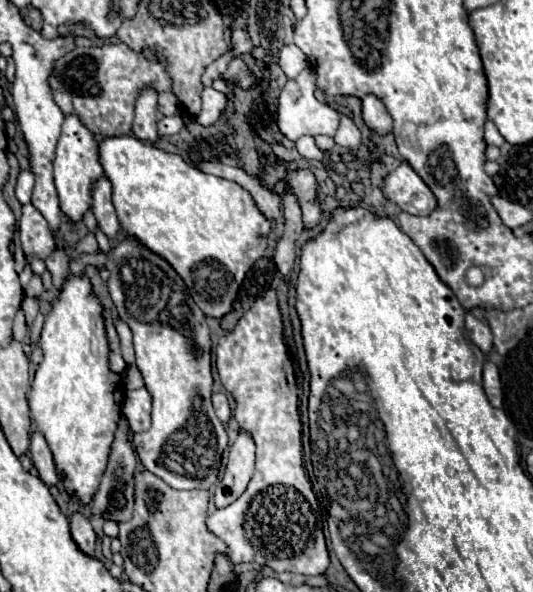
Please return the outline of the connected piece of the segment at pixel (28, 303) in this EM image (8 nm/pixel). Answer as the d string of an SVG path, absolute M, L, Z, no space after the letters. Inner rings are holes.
M25 296L25 298L23 298L21 308L25 310L27 326L31 326L31 324L33 324L33 320L35 320L35 316L37 316L37 312L39 312L39 300L37 300L37 298L29 298L29 296Z

